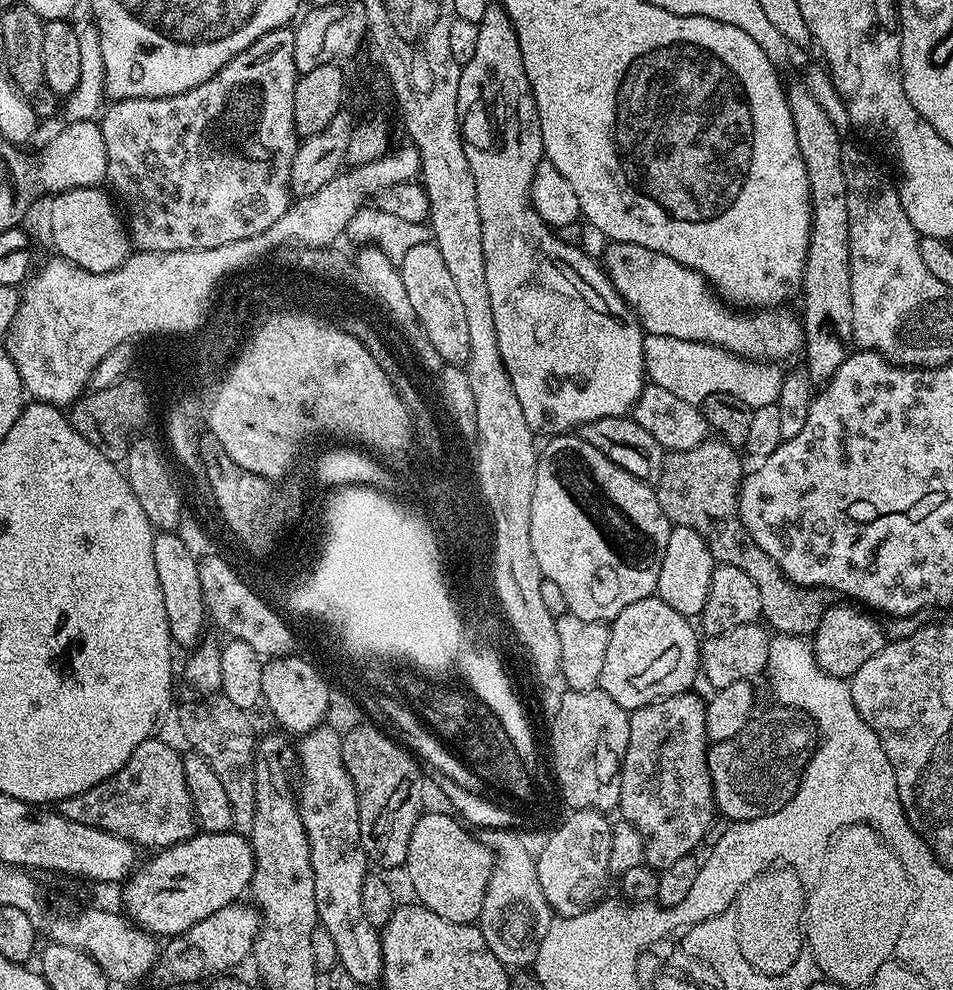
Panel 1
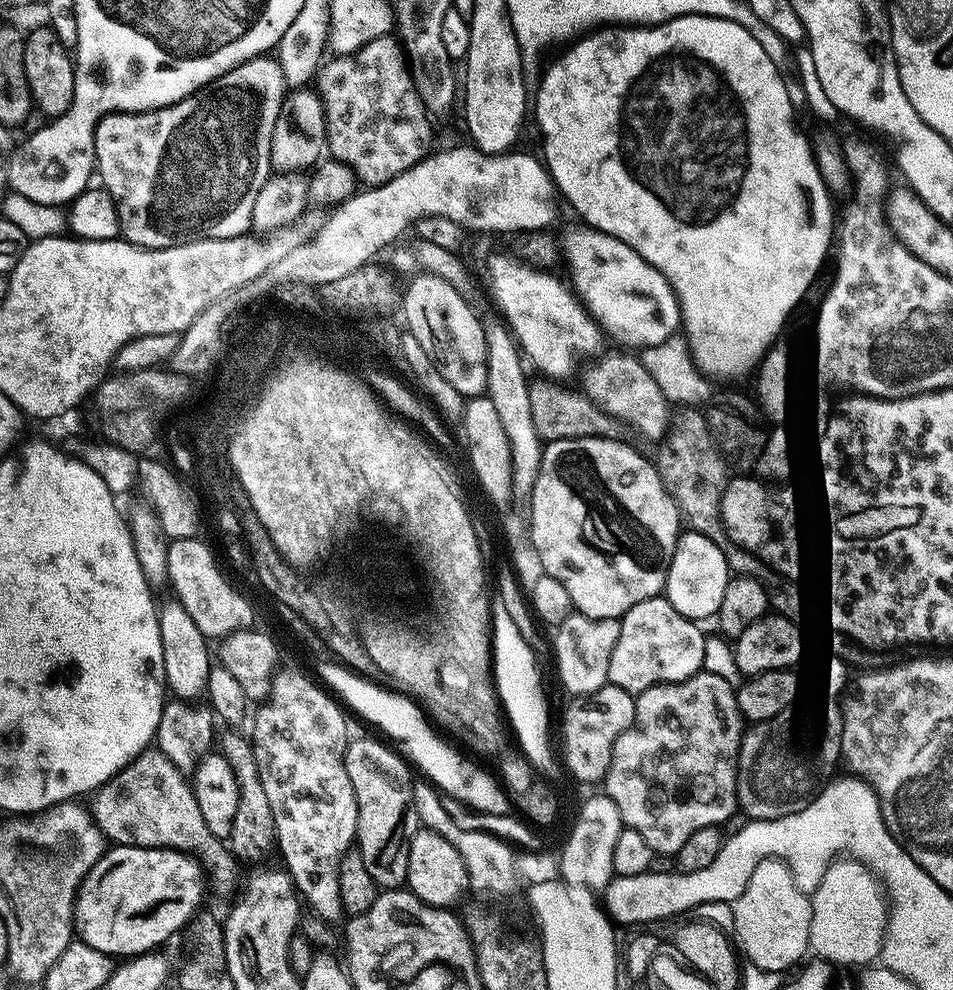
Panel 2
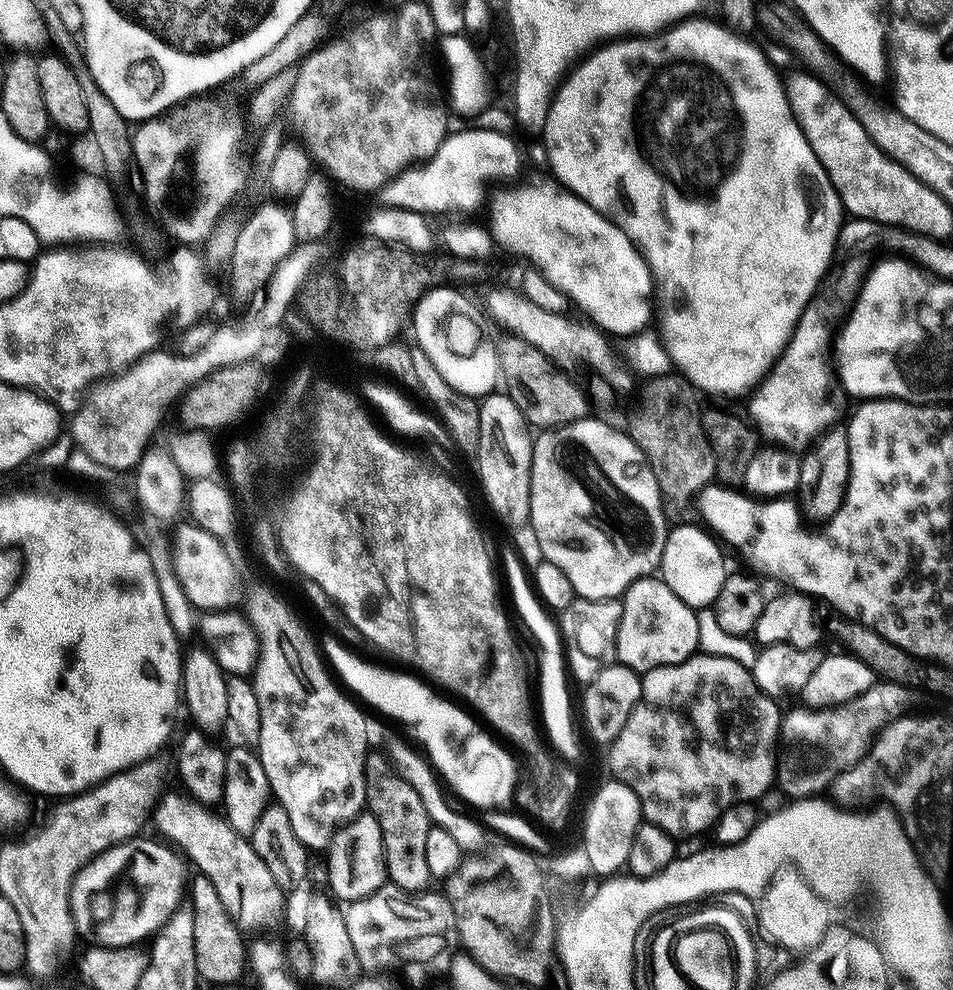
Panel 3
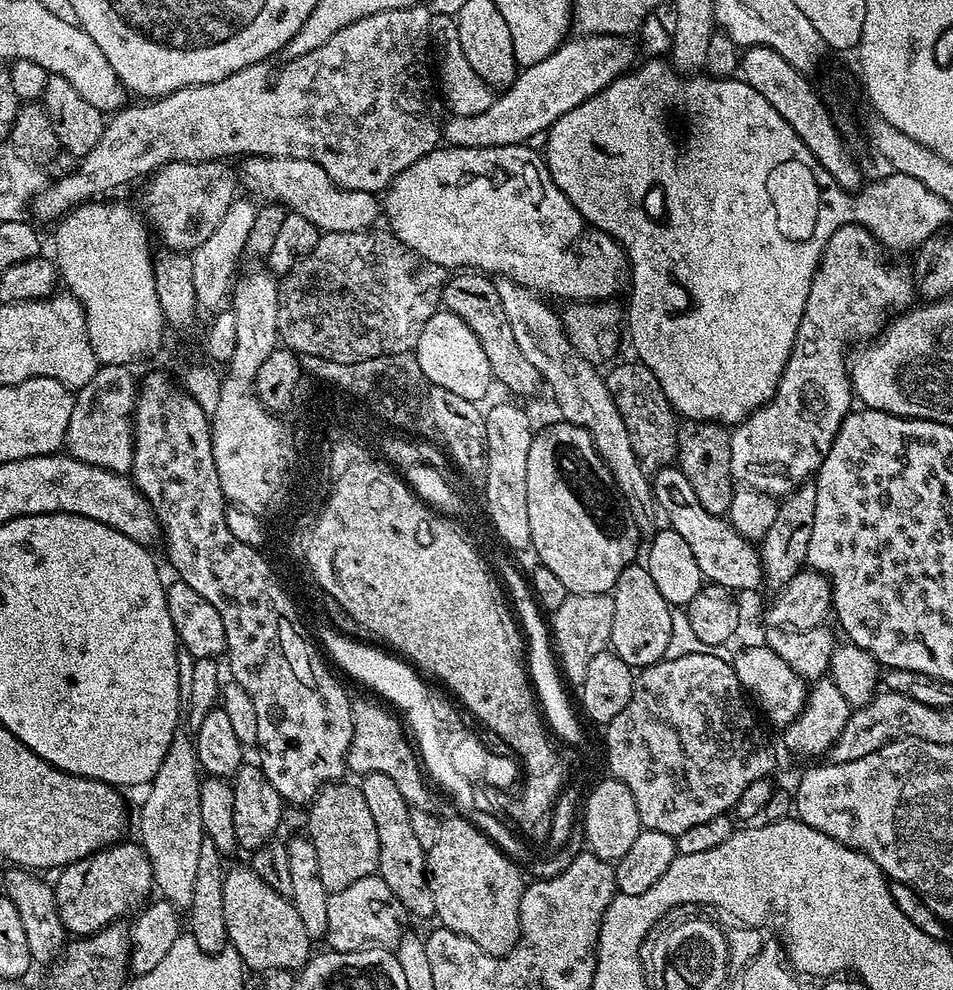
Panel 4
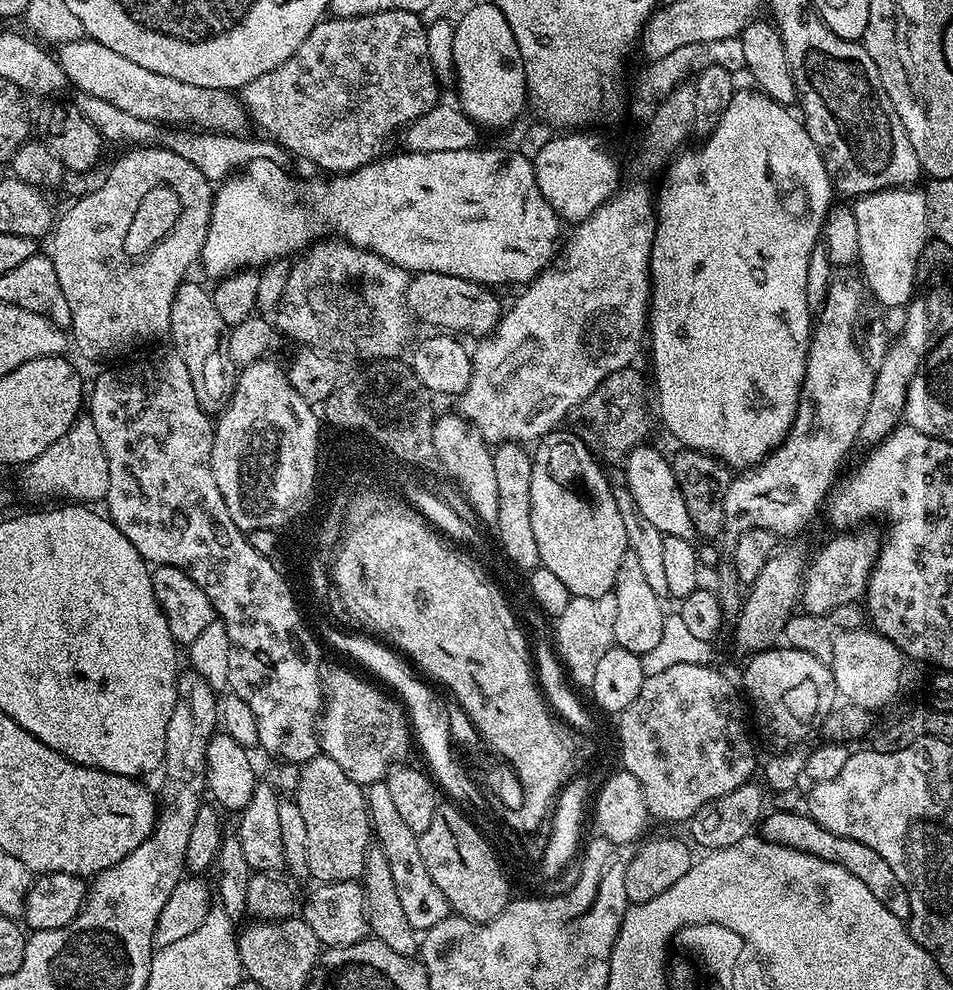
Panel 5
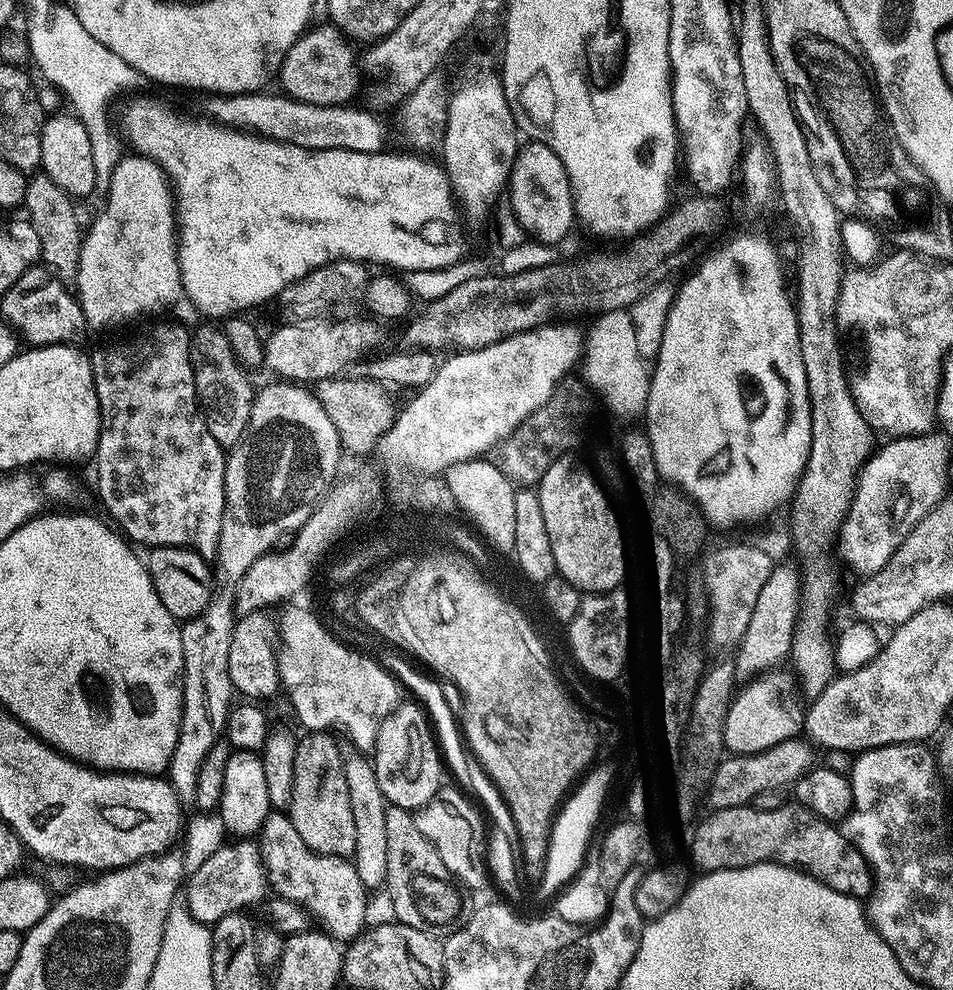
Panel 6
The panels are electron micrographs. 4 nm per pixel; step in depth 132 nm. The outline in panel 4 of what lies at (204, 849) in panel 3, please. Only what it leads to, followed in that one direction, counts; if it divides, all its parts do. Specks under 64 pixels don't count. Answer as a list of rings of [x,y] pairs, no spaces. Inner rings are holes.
[[[229,867],[225,871],[222,910],[228,931],[227,943],[239,954],[245,969],[252,971],[253,968],[263,974],[278,971],[295,973],[313,955],[314,940],[308,936],[291,899],[279,896],[252,872],[251,867]]]

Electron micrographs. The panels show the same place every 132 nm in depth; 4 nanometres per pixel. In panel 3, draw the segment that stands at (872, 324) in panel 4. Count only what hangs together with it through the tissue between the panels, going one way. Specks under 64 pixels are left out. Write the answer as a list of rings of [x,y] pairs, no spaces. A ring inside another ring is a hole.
[[[853,262],[847,267],[839,265],[840,277],[837,278],[832,293],[829,296],[817,295],[804,307],[784,352],[772,365],[767,376],[756,385],[751,397],[753,400],[748,404],[747,415],[755,431],[763,439],[765,436],[769,445],[785,450],[804,450],[837,423],[836,408],[828,401],[828,391],[832,384],[834,388],[830,349],[834,344],[834,329],[841,317],[849,311],[866,275],[865,268],[866,264],[862,262]]]

